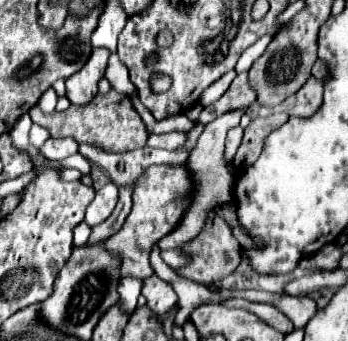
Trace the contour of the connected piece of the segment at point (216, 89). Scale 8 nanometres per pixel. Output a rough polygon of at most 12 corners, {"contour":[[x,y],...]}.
{"contour":[[235,70],[221,76],[201,96],[201,104],[209,106],[219,100],[237,74]]}

